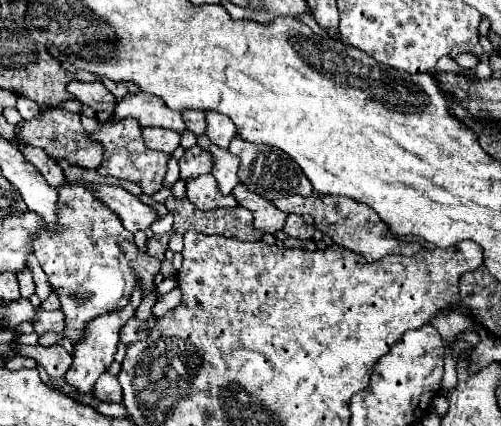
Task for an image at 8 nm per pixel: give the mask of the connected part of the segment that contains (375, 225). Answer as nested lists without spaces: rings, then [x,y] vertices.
[[[288,196],[282,200],[274,202],[280,210],[284,212],[294,212],[294,214],[310,214],[316,222],[316,228],[320,228],[326,236],[330,236],[338,246],[344,246],[348,250],[360,252],[362,256],[366,256],[368,262],[376,262],[388,254],[402,254],[402,256],[412,256],[416,254],[422,246],[420,244],[406,244],[396,240],[390,230],[386,228],[384,222],[380,222],[380,216],[376,216],[376,212],[372,212],[372,208],[368,208],[366,204],[360,204],[356,200],[348,200],[348,198],[340,198],[340,196]]]

